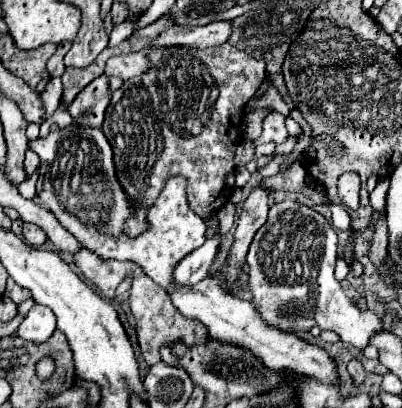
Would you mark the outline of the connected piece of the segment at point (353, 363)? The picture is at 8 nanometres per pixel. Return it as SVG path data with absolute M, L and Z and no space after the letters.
M354 358L354 360L350 360L350 362L348 362L348 372L350 372L350 376L354 378L354 384L356 384L356 386L358 386L358 384L362 384L362 380L364 380L364 374L366 374L366 372L364 372L364 368L362 368L362 362L360 362L360 360L356 360L356 358Z

